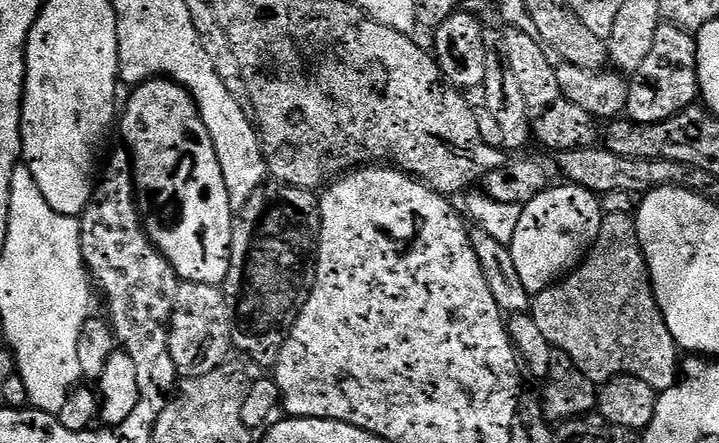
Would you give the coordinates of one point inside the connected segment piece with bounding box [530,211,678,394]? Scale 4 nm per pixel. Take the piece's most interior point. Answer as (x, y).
(603, 314)

